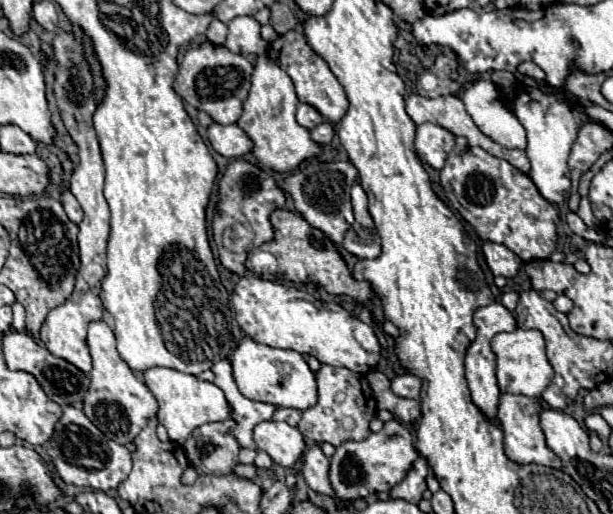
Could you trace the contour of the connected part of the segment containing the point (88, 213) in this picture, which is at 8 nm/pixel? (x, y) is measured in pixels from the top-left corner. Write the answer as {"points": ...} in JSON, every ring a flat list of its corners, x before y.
{"points":[[60,33,54,39,54,59,58,63,56,83,64,89,66,103,58,103,62,121,78,145,80,163,72,173,70,179,70,191,78,199,84,219,80,223,78,233,78,245,80,245,80,269,76,275,76,285,70,295,60,307,52,309,40,329,40,339,46,345,46,349,60,359,66,359,74,367,78,367,84,373,90,373,90,353,86,347,86,327,90,321,102,319,102,303,100,303,100,285,106,275,106,241,110,231,110,209,104,199,102,187,104,187,104,163,100,157,100,147,96,139,96,131,92,127,92,113,96,109,96,99,92,93,92,75,88,65,84,63,84,57,80,53,80,41,72,33]]}

